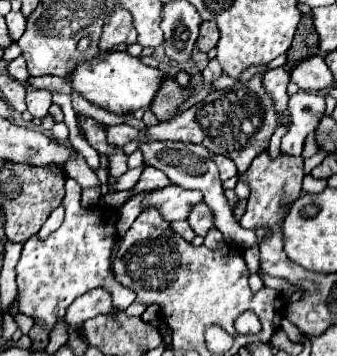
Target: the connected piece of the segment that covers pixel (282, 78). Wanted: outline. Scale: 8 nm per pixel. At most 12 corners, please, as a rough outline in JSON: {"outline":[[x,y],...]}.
{"outline":[[283,67],[263,75],[263,87],[273,99],[279,125],[269,149],[279,153],[279,143],[287,131],[287,83]]}

